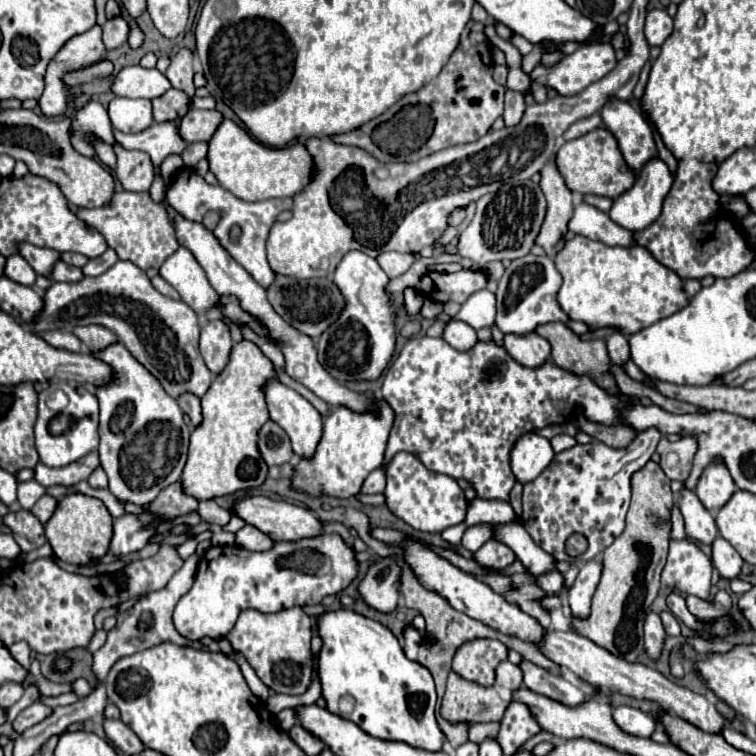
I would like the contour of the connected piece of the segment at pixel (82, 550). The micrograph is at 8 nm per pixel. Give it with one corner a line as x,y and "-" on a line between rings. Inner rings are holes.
72,492
66,494
58,506
56,512
52,514
52,518
48,520
46,528
46,538
54,550
54,554
62,560
62,562
70,562
70,564
88,564
92,560
102,558
108,548
110,548
110,540
112,540
112,516
106,510
104,502
80,492

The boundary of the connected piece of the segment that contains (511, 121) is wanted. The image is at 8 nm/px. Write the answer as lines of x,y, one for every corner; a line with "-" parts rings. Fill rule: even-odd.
508,90
506,100
504,100
504,122
506,122
506,126
516,126
522,118
524,110
526,110
524,96
520,92

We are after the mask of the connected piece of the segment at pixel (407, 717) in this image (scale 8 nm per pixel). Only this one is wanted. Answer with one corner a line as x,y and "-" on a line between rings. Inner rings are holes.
346,608
320,614
316,624
316,634
322,638
318,676
326,708
340,716
338,702
342,696
352,696
354,710
344,718
356,722
370,736
400,740
422,750
440,750
444,736
434,716
434,680
426,668
404,656
398,638
380,622

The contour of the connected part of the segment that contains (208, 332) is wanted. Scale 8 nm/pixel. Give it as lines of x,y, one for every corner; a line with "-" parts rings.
214,320
202,326
200,332
200,354
212,372
212,376
218,376
224,366
230,360
230,350
232,350
232,338
230,330
224,322

